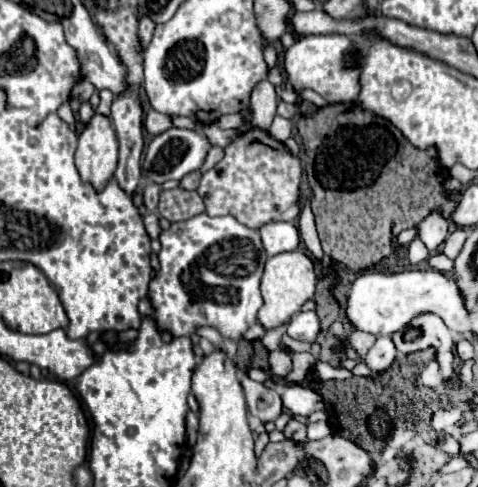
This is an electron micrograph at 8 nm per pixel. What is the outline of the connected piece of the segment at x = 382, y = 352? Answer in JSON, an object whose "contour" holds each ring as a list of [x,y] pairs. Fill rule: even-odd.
{"contour":[[[379,336],[363,360],[373,374],[381,374],[391,368],[391,364],[395,362],[395,356],[397,356],[397,350],[395,350],[395,344],[391,342],[391,338]]]}

